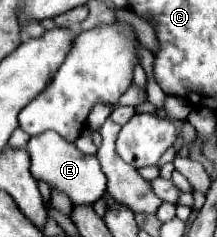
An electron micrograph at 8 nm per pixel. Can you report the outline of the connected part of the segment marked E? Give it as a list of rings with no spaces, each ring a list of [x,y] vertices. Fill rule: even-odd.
[[[54,131],[30,137],[26,151],[30,155],[30,173],[36,181],[46,181],[50,189],[56,189],[70,197],[74,205],[92,205],[106,193],[106,175],[94,155],[82,153],[74,143],[68,143]]]

